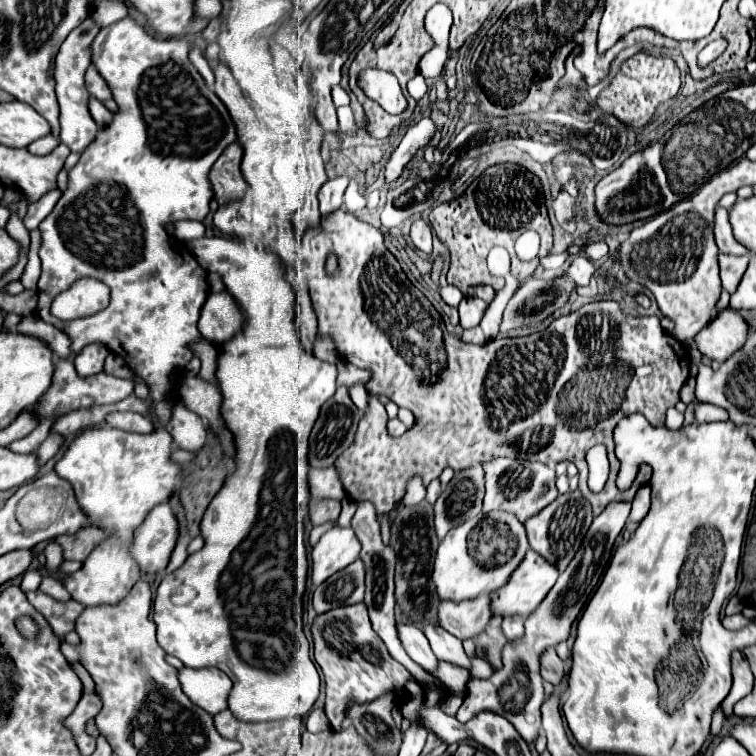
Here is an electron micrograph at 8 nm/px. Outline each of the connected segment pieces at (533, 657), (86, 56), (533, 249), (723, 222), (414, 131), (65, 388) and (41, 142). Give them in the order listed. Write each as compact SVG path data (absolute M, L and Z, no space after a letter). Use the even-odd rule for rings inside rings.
M616 501L616 503L606 505L606 509L598 517L594 517L594 521L582 541L582 547L574 555L574 561L570 561L566 571L560 573L556 585L550 589L546 599L526 619L526 635L522 639L514 639L514 641L506 643L506 647L502 651L504 667L486 681L470 677L470 681L466 683L468 695L456 715L456 719L460 723L470 721L474 715L478 715L482 711L492 711L492 713L500 713L502 717L510 719L512 725L518 729L520 737L528 745L532 745L536 741L536 737L540 733L540 705L544 701L544 687L542 687L538 657L542 655L542 651L546 647L558 645L560 641L568 639L574 619L580 615L580 611L592 597L594 589L600 583L600 577L604 575L604 571L608 567L614 541L620 535L620 531L624 529L628 513L630 513L630 507L624 507L624 501Z
M86 17L62 43L58 55L56 55L56 69L54 69L54 79L56 79L56 95L60 103L60 141L68 145L72 151L84 151L96 137L98 125L88 113L88 101L90 93L84 87L84 73L90 65L90 41L94 41L94 35L102 29L92 17Z
M524 231L515 243L517 256L523 261L534 259L537 256L537 242L540 242L540 238L535 231Z
M716 207L714 221L716 221L714 235L716 235L716 245L718 245L720 253L724 253L724 255L754 255L754 253L750 253L750 249L746 249L744 245L738 245L738 241L734 241L728 211L724 207Z
M424 117L422 121L418 121L414 127L410 127L404 135L404 139L400 141L400 145L396 147L396 151L390 155L386 167L384 167L384 177L386 177L386 185L394 183L396 179L402 177L402 171L406 169L406 165L414 159L414 155L424 149L430 139L436 133L436 123L432 117Z
M62 359L62 361L56 363L52 387L44 393L42 399L36 401L32 411L36 413L38 419L60 419L62 415L66 415L70 411L76 411L76 409L88 409L88 407L96 407L96 405L118 403L118 401L126 399L128 395L132 395L132 389L134 389L132 381L118 379L118 377L108 375L108 373L98 373L98 375L92 375L92 377L78 377L74 365L70 365L68 361Z
M46 135L46 137L30 143L30 145L28 145L28 151L30 151L32 155L48 155L58 143L60 143L60 141L58 141L54 135Z

